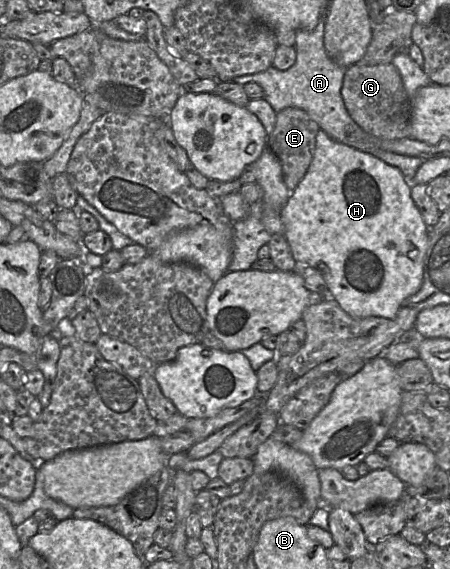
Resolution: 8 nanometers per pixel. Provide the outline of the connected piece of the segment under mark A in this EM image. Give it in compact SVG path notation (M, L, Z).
M325 17L321 18L317 26L311 31L296 31L294 46L296 61L289 69L279 70L270 67L260 73L236 77L232 81L242 85L248 82L257 83L264 90L263 98L272 106L275 112L278 113L287 107L296 107L306 111L319 124L320 129L333 140L369 153L387 164L397 167L401 170L405 179L412 183L418 168L425 159L385 151L370 143L371 135L354 122L345 107L341 88L346 68L338 66L327 55L324 47L324 30Z

